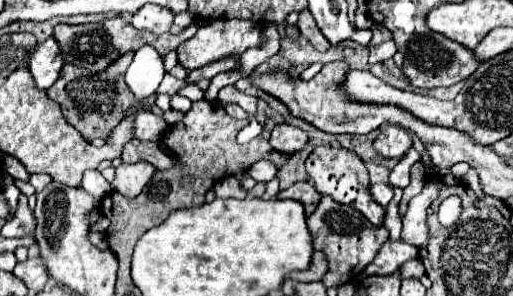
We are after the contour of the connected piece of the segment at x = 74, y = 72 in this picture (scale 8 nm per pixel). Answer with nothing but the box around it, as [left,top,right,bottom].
[48,52,134,142]

